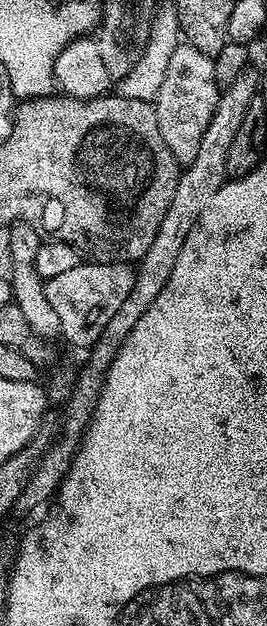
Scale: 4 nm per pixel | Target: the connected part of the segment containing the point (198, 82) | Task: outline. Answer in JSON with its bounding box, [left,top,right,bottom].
[155,42,222,164]

